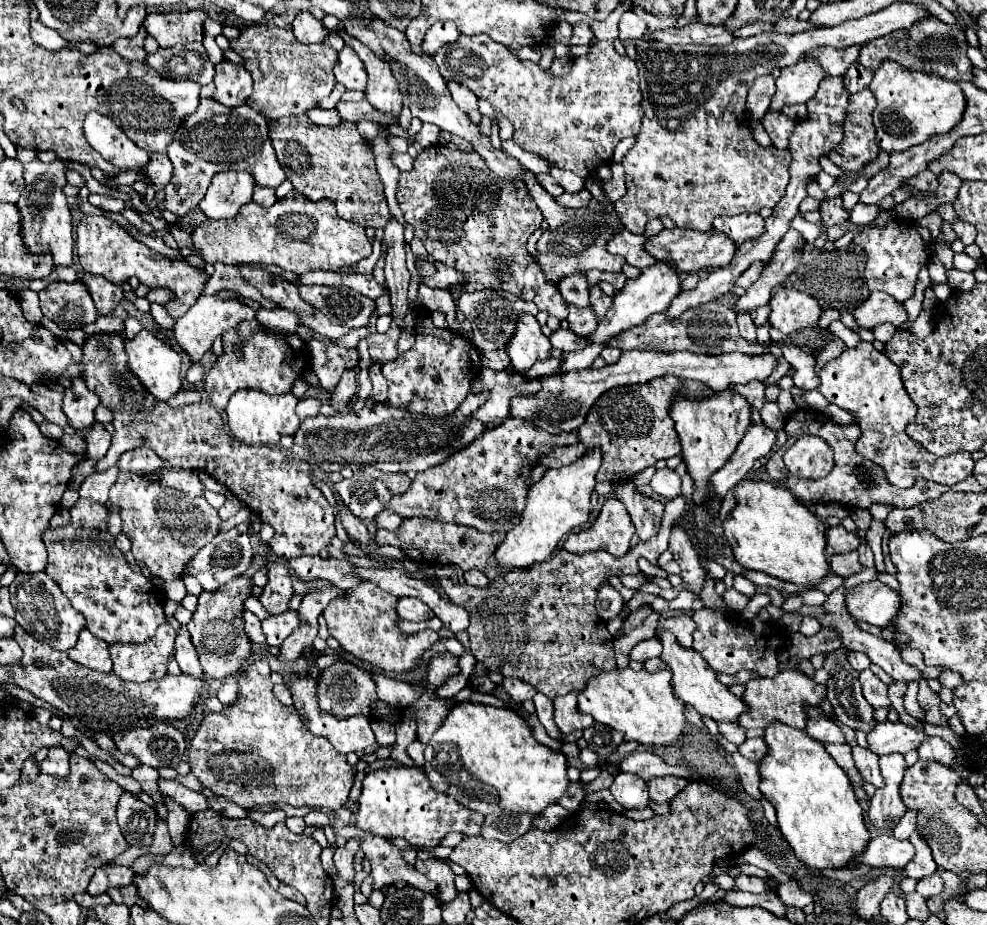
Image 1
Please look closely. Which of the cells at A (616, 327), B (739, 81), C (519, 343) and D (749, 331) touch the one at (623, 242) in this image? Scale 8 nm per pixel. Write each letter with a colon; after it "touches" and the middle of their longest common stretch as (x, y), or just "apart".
A: touches (650, 266)
B: touches (633, 232)
C: apart
D: apart

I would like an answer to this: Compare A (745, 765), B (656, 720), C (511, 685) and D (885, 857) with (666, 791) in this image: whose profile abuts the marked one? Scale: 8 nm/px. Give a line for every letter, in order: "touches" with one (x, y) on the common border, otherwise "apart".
A: apart
B: apart
C: apart
D: apart

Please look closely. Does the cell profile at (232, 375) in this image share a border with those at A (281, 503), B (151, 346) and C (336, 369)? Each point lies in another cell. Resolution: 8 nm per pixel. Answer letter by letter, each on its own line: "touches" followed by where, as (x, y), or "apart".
A: touches (213, 405)
B: apart
C: touches (308, 350)

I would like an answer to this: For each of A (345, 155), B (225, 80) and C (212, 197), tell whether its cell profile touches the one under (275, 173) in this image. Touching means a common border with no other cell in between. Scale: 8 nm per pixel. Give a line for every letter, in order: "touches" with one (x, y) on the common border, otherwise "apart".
A: touches (275, 150)
B: touches (226, 104)
C: touches (228, 170)

